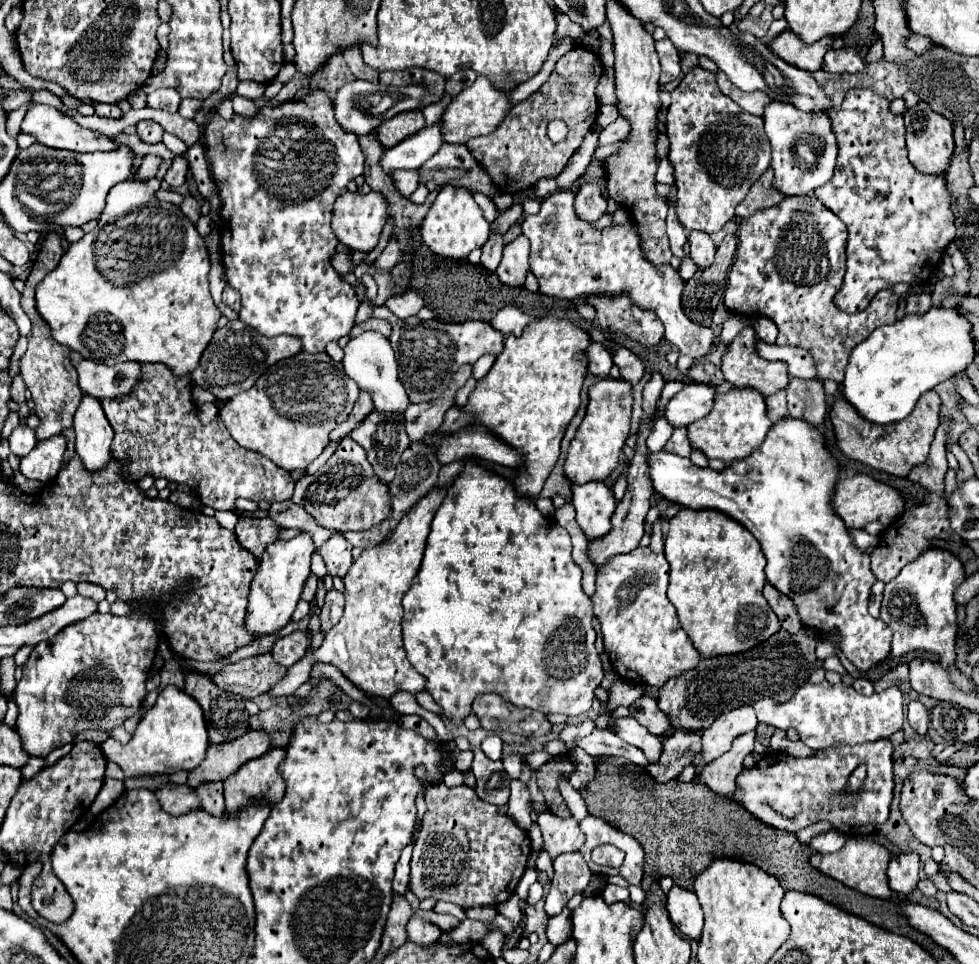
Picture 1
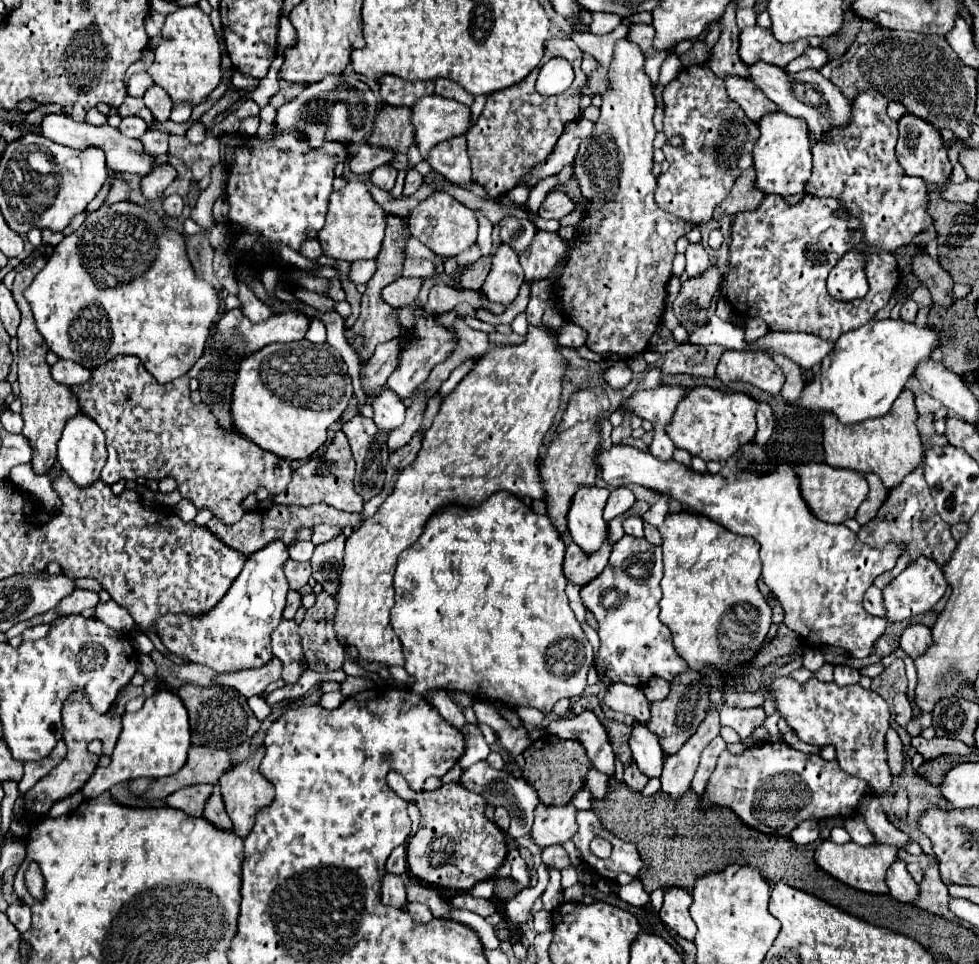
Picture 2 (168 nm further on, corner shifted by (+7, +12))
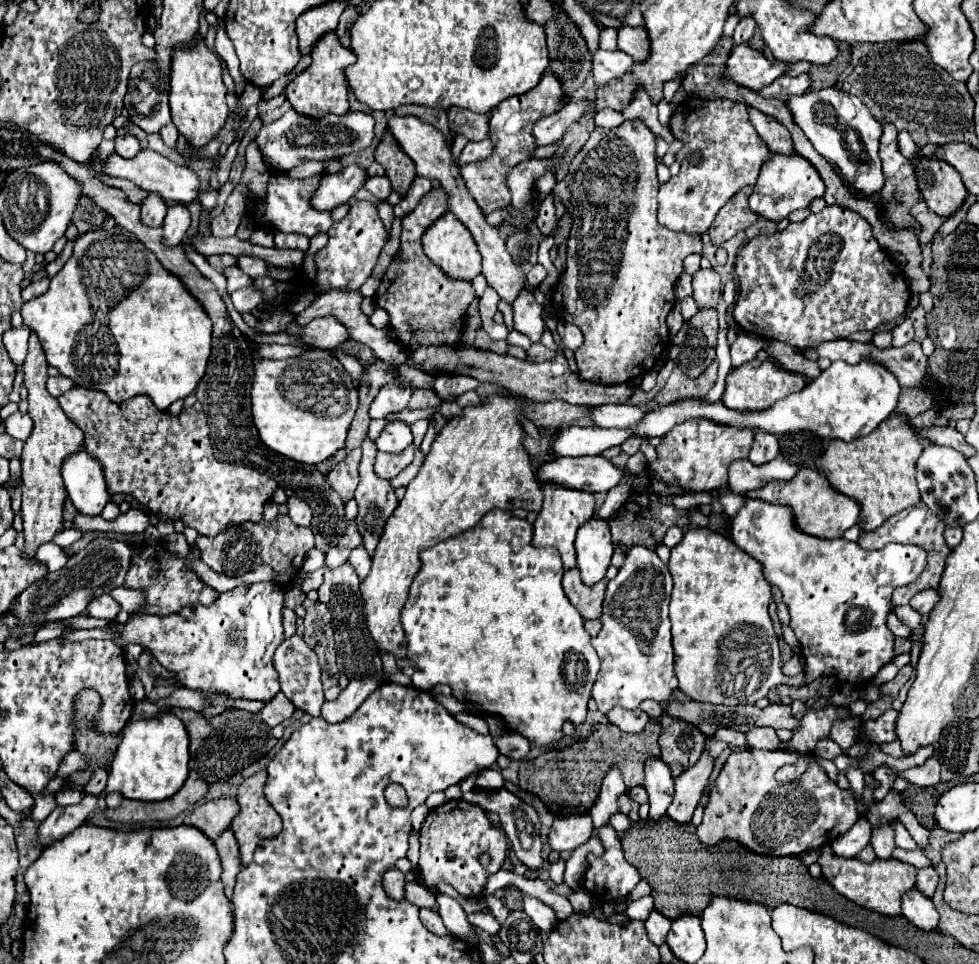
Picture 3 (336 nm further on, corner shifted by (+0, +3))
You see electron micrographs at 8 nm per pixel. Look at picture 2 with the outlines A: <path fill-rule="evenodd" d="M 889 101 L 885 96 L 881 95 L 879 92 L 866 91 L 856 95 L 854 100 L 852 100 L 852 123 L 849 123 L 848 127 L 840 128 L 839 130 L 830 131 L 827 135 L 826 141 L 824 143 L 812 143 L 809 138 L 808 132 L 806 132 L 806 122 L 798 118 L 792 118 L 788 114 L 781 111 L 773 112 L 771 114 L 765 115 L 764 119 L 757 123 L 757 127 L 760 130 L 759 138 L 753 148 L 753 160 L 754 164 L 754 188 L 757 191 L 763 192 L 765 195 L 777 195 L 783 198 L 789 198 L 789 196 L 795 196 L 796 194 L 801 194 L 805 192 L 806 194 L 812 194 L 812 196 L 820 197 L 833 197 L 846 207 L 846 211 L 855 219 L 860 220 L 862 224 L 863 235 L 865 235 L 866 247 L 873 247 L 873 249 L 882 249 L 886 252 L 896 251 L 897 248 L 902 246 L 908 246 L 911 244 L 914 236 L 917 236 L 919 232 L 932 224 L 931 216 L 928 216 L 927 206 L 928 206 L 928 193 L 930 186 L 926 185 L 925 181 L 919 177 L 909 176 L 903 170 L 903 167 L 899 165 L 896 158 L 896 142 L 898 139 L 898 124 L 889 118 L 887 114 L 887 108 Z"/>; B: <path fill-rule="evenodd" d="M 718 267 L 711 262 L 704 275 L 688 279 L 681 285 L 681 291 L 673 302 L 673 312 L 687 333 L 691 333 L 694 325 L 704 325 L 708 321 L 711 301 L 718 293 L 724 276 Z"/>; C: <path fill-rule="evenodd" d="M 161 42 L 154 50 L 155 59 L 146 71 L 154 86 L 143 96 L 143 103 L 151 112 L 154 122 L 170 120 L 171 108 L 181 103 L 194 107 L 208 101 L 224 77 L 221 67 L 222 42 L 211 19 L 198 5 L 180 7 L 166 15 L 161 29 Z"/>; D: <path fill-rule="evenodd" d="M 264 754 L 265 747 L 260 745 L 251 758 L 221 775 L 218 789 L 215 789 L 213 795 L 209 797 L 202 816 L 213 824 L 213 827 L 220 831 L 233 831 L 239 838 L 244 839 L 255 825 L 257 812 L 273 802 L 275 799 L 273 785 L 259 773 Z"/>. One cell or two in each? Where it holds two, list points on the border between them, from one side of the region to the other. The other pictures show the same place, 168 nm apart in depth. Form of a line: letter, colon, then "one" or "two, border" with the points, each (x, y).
A: two, border (812, 143), (811, 173), (804, 186), (804, 191)
B: one
C: two, border (154, 84), (156, 83), (162, 89), (173, 105)
D: two, border (218, 788), (224, 810), (231, 820), (233, 830)

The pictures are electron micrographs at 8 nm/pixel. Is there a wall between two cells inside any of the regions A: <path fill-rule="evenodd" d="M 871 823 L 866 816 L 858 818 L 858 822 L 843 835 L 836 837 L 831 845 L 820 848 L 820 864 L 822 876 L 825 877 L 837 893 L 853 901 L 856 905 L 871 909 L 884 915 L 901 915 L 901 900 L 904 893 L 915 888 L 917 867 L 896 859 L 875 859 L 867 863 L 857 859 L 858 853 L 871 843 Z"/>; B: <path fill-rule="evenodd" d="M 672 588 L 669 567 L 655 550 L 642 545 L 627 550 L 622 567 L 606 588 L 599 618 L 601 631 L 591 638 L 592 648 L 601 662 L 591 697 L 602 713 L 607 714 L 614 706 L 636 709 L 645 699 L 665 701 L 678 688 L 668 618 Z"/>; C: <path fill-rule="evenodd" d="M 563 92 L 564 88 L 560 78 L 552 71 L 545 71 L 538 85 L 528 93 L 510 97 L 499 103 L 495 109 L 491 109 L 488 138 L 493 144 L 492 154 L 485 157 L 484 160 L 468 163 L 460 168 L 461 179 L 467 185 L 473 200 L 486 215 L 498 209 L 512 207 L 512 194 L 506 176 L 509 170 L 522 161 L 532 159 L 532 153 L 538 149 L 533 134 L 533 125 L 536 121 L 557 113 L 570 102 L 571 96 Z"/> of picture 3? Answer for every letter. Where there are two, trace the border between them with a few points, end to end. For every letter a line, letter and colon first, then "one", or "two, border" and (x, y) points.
A: two, border (831, 845), (831, 849), (840, 856), (856, 857)
B: one
C: one

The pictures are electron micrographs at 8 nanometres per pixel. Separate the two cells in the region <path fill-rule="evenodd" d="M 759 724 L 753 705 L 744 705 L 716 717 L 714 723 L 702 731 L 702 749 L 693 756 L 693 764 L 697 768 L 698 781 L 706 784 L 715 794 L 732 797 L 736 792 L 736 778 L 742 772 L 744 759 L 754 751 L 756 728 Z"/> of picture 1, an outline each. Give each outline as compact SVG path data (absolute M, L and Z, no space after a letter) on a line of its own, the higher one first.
M744 705L716 717L714 723L702 731L702 755L705 763L728 752L732 741L747 732L755 732L759 721L753 705Z
M756 731L736 737L728 752L705 763L702 751L694 754L693 764L697 768L698 781L706 784L715 794L732 797L736 792L736 778L742 772L744 759L754 751Z

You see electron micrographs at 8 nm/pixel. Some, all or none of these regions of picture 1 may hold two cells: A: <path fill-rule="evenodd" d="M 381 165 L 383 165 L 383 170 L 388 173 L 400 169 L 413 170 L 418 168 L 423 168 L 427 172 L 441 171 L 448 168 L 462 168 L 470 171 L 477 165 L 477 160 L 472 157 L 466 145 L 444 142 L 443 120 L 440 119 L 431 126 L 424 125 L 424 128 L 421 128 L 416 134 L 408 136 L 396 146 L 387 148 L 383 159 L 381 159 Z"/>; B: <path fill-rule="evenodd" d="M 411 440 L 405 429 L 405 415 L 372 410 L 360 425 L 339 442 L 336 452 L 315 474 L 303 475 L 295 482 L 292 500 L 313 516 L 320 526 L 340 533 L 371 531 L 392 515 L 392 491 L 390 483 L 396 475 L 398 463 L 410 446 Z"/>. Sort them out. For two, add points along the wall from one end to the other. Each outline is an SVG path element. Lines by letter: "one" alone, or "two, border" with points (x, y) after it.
A: two, border (444, 142), (432, 155), (421, 167)
B: two, border (349, 434), (367, 454), (367, 459), (377, 477), (383, 482), (388, 483)

